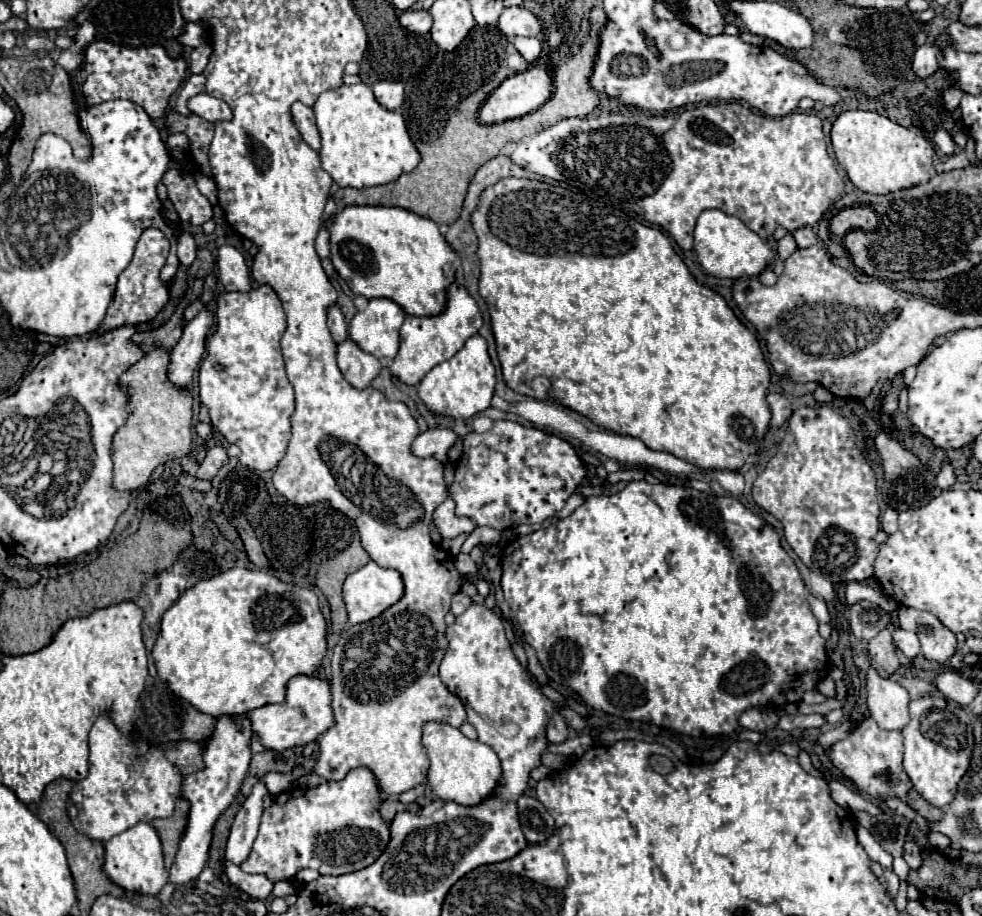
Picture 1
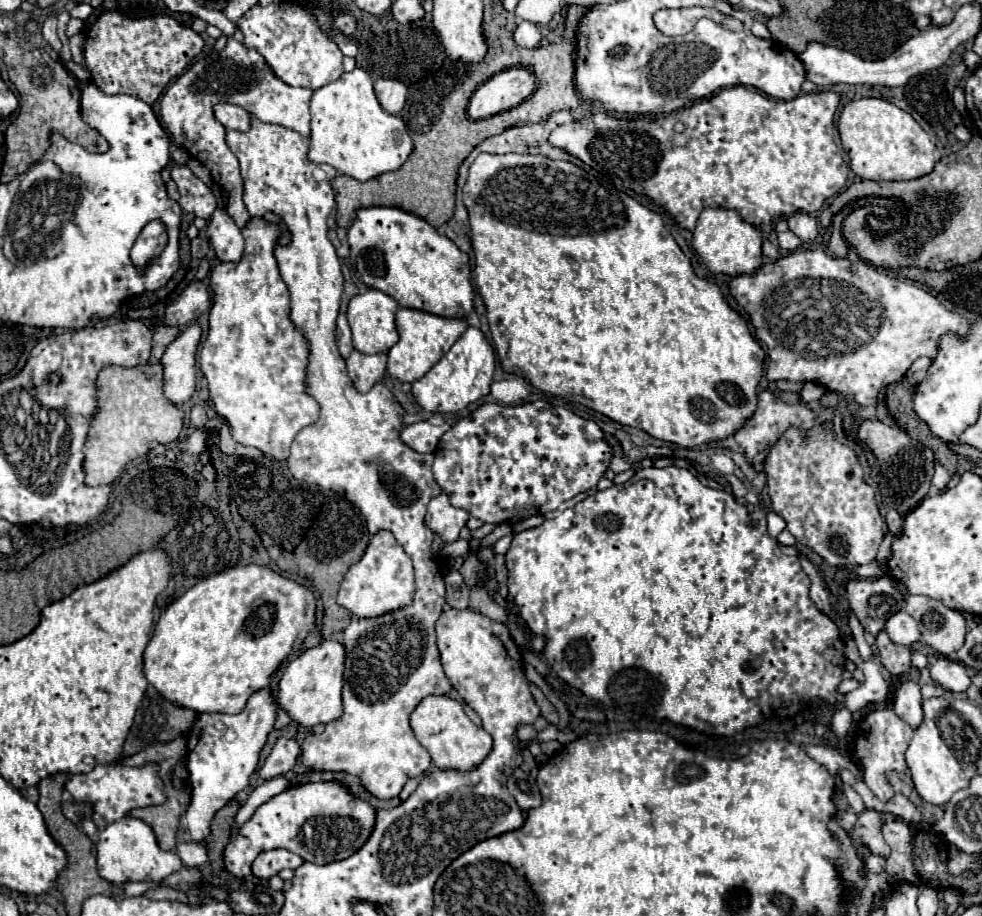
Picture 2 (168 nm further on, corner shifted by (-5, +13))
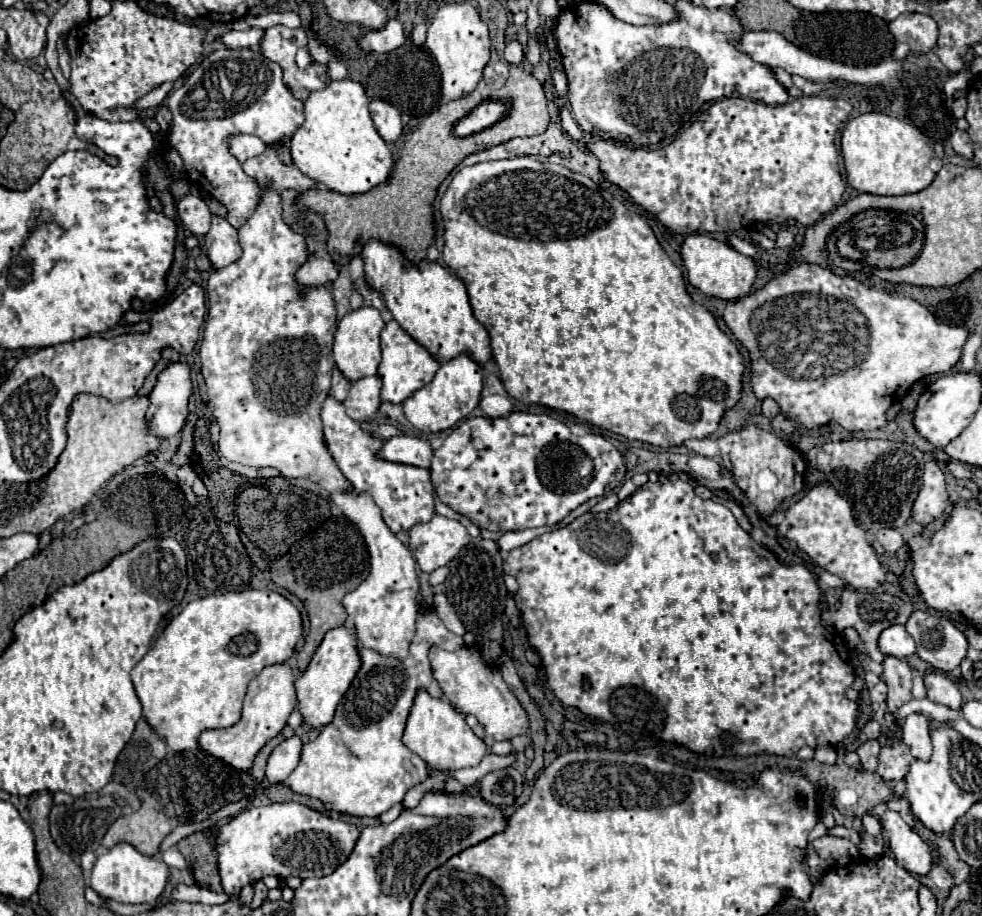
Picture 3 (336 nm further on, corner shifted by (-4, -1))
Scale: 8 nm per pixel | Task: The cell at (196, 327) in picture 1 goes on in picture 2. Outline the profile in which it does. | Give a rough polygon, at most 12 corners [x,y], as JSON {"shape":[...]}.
{"shape":[[201,324],[165,350],[165,396],[183,404],[195,390]]}

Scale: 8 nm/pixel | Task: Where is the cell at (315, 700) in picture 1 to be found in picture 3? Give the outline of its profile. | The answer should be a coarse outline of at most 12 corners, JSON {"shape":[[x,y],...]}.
{"shape":[[354,626],[326,632],[296,680],[312,728],[332,722],[362,660]]}

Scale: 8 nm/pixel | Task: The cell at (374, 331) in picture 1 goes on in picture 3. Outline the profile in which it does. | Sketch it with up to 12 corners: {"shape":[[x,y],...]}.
{"shape":[[348,312],[334,334],[334,362],[350,382],[376,374],[380,312]]}

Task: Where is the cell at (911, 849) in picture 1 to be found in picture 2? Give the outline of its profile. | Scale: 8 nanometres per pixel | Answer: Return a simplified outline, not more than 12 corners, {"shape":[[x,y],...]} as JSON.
{"shape":[[901,820],[887,822],[891,846],[885,872],[895,880],[919,882],[913,868],[913,832]]}

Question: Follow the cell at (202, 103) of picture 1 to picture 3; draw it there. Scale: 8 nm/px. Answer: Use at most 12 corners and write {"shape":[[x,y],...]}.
{"shape":[[238,134],[230,152],[246,162],[266,150],[258,136]]}

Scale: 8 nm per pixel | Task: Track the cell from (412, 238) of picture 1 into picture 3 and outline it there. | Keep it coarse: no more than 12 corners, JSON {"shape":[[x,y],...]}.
{"shape":[[364,244],[368,282],[440,364],[492,360],[466,286],[436,262]]}

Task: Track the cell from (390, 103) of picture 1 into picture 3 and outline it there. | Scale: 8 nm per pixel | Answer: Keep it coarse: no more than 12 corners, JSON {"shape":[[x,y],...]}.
{"shape":[[372,100],[376,132],[386,142],[402,134],[400,112],[392,104]]}

